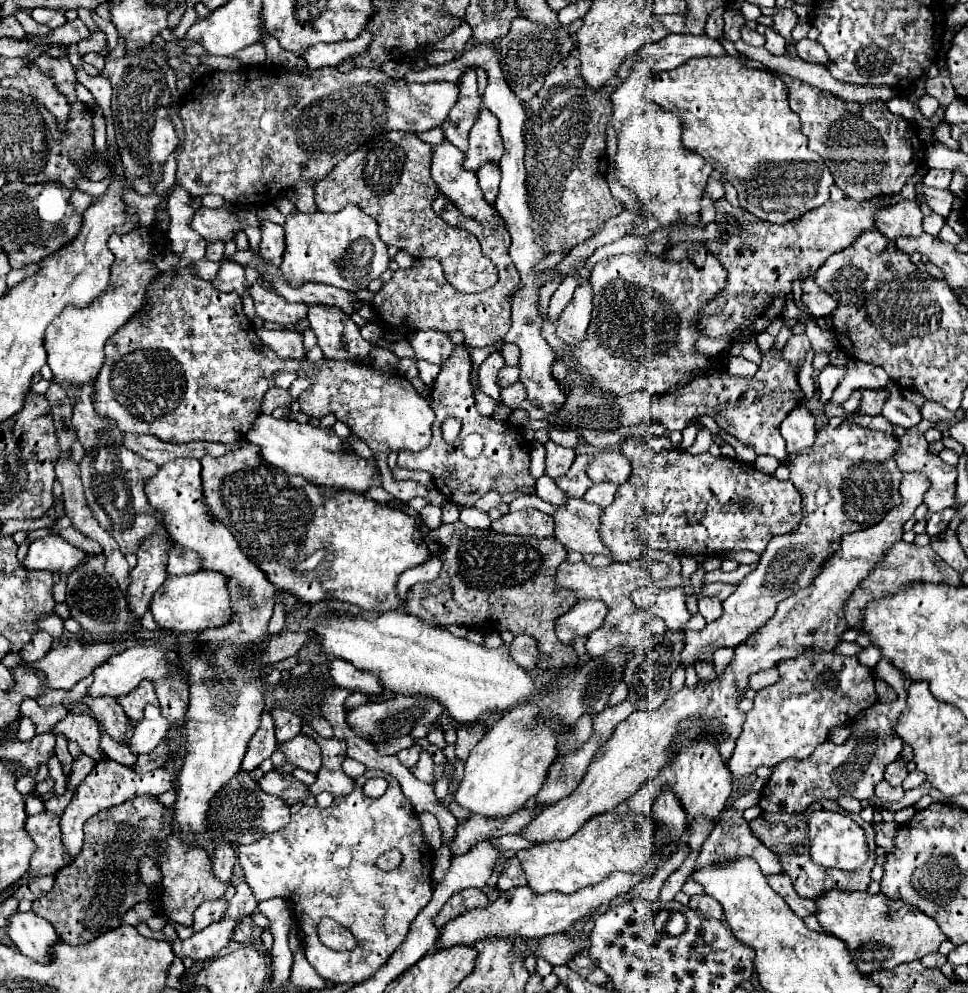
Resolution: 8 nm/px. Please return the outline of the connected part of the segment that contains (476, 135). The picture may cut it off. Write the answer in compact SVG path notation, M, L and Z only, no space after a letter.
M482 109L476 125L470 131L470 149L464 161L466 169L476 171L486 161L500 161L502 157L502 137L498 133L498 119Z

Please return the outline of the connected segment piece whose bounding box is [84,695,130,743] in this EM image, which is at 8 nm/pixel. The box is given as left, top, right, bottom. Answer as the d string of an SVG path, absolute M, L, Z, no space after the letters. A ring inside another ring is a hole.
M84 697L84 705L94 711L94 717L102 723L104 731L110 733L110 737L114 741L124 741L126 737L126 731L128 731L128 725L130 725L130 719L126 717L126 713L122 711L122 707L112 701L110 697L98 697L98 699L92 699L92 697Z

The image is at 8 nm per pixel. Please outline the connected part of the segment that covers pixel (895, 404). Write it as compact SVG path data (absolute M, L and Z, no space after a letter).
M889 381L887 384L887 389L890 392L890 397L884 403L884 407L882 407L882 415L890 421L890 423L894 423L894 425L900 425L900 427L906 427L906 429L910 429L910 427L914 427L914 425L918 425L920 423L920 409L912 403L912 401L908 401L901 394L899 389L896 387L893 381Z

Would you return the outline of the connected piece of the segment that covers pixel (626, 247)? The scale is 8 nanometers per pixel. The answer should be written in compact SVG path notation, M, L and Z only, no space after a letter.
M625 235L613 243L598 248L587 260L586 267L580 271L578 284L589 282L593 267L602 259L611 255L621 253L640 253L646 252L648 246L648 237L646 235L634 236Z

